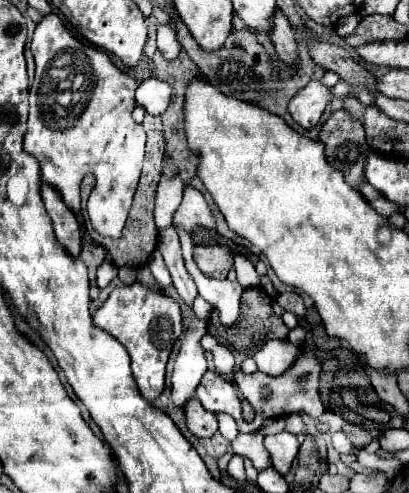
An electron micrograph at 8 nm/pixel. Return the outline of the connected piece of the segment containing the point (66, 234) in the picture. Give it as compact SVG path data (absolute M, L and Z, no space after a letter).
M42 184L42 200L44 200L48 216L54 222L54 232L56 232L58 242L72 256L80 256L80 224L76 216L60 200L60 196L56 196L56 190L48 188L48 184Z

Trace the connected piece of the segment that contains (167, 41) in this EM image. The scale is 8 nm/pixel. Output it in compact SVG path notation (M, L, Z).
M170 22L166 26L158 26L158 50L162 52L162 56L168 62L176 60L178 54L180 54L180 44L176 40L176 30L172 28Z

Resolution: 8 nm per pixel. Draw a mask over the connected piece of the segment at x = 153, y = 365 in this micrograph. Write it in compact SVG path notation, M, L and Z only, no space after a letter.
M134 282L130 286L114 288L108 300L96 310L92 322L124 344L132 358L132 374L144 400L154 402L164 390L164 370L171 354L172 344L182 334L182 316L178 304L166 294L152 292Z

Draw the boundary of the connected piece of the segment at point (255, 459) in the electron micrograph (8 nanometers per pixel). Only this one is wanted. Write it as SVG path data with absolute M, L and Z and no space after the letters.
M260 432L238 434L232 440L232 452L242 458L248 458L256 470L264 470L270 466L270 456L268 456L262 440L264 440L264 436Z

